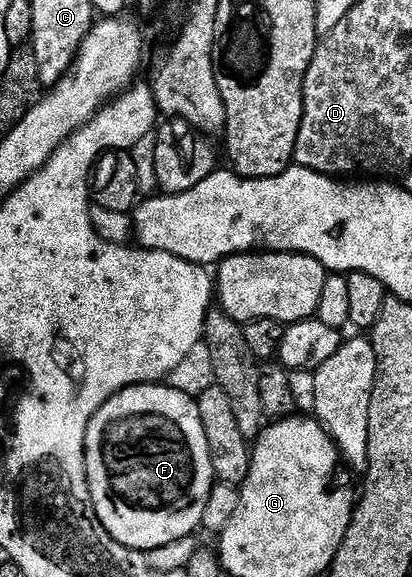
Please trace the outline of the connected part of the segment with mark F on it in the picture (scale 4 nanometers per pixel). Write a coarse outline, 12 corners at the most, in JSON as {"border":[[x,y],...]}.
{"border":[[117,393],[89,421],[91,511],[144,553],[202,528],[198,402]]}

